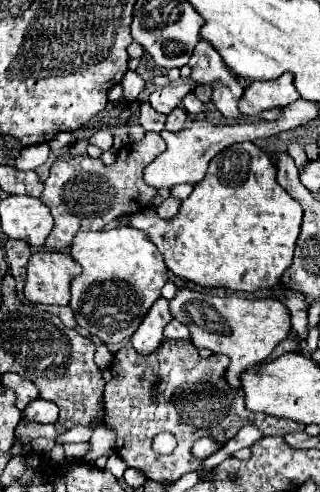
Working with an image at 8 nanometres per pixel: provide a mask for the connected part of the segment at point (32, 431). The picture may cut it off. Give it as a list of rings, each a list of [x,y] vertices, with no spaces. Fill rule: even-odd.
[[[22,417],[20,425],[16,427],[16,437],[22,441],[22,443],[30,443],[32,439],[36,437],[46,437],[46,439],[58,439],[58,431],[54,425],[40,425],[40,423],[32,423],[32,421],[26,421]]]

